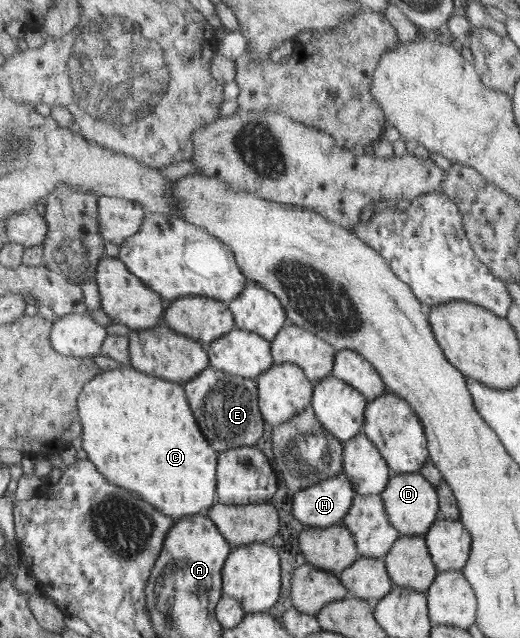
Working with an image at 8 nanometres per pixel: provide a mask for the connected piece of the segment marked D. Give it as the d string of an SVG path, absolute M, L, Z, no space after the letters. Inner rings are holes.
M420 472L394 474L381 495L392 525L398 529L402 536L426 536L441 516L439 492Z

